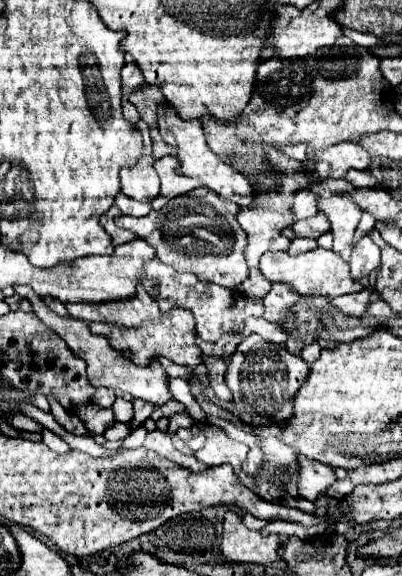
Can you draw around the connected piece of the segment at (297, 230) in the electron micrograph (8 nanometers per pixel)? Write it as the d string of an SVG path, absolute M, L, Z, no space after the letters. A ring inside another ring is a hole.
M319 213L319 215L309 217L309 219L305 219L305 221L295 221L295 223L291 225L291 239L295 239L295 237L317 239L319 235L327 233L329 227L331 227L331 225L329 225L329 219L327 219L323 213Z

